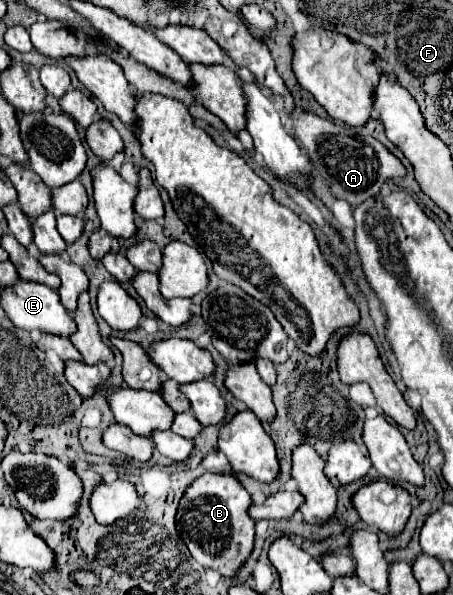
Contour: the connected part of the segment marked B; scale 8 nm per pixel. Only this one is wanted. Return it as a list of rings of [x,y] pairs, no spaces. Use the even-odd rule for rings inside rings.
[[[202,474],[188,484],[178,504],[176,530],[192,558],[226,578],[234,578],[254,546],[254,520],[248,516],[250,504],[250,494],[232,474]]]

